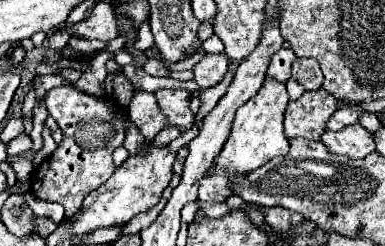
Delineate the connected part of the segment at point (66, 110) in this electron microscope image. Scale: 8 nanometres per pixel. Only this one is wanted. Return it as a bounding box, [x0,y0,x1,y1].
[30,85,128,221]

